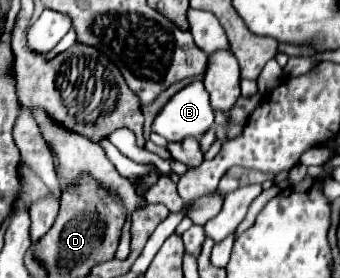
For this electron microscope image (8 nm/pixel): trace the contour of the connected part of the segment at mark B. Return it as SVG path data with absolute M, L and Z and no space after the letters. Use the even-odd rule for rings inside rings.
M200 80L182 88L160 110L152 124L152 132L164 136L168 142L182 142L188 136L202 138L214 124L214 110L210 96Z

